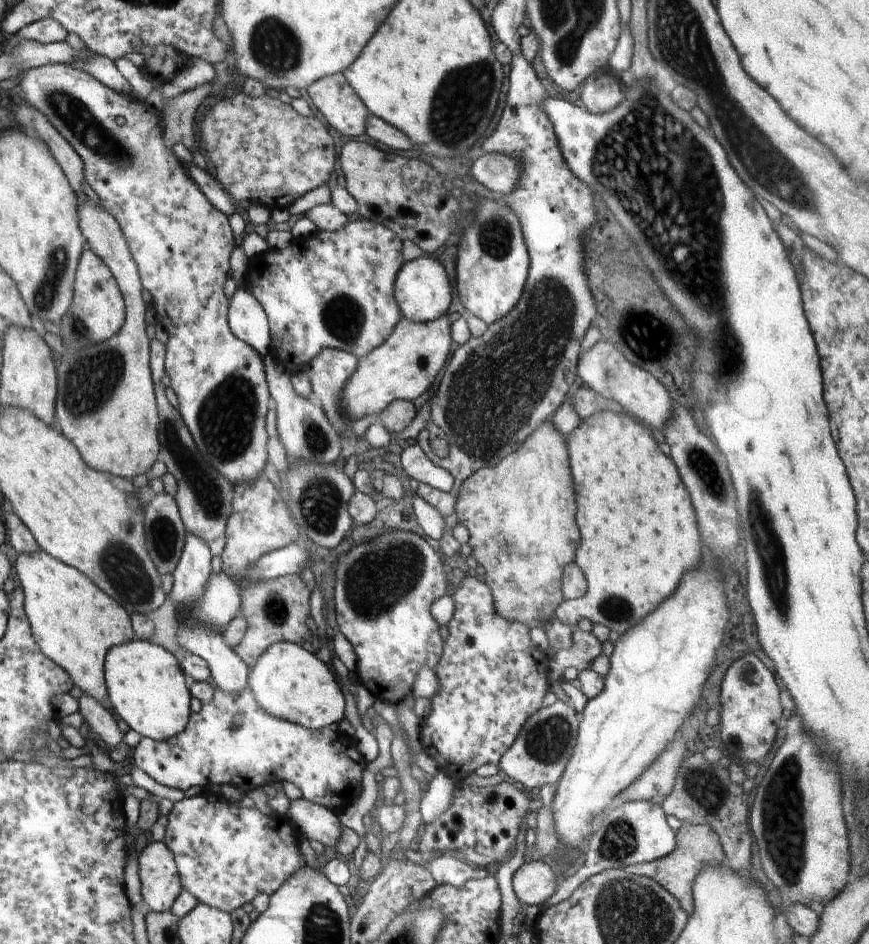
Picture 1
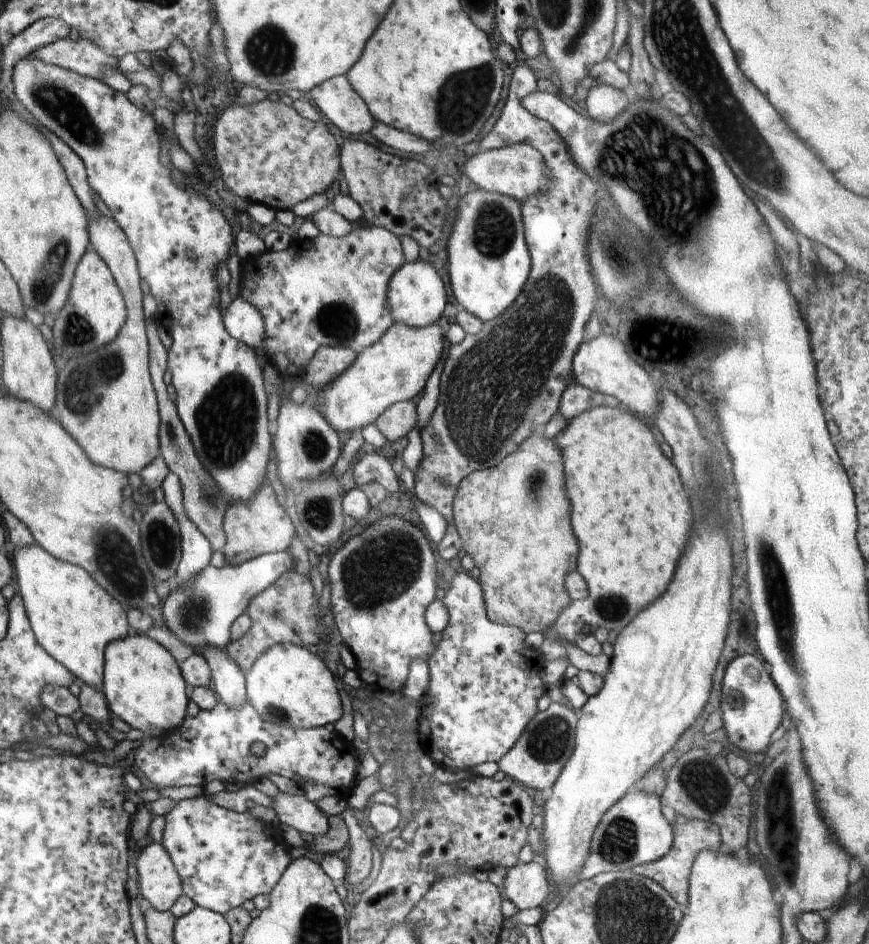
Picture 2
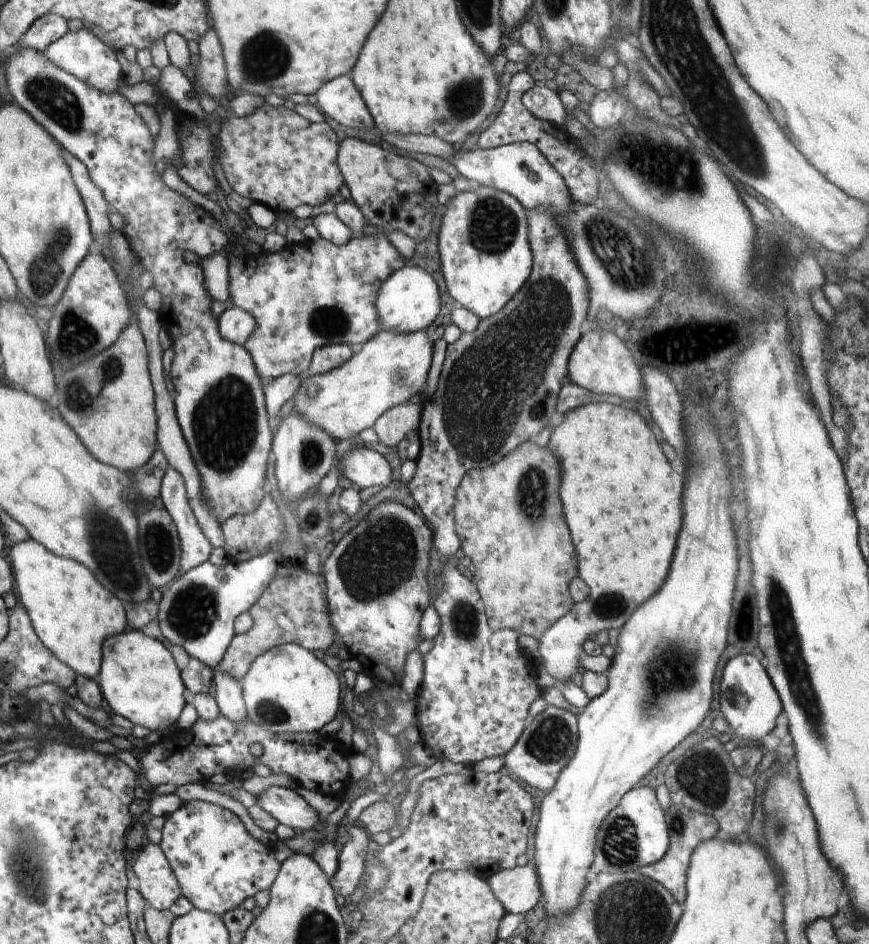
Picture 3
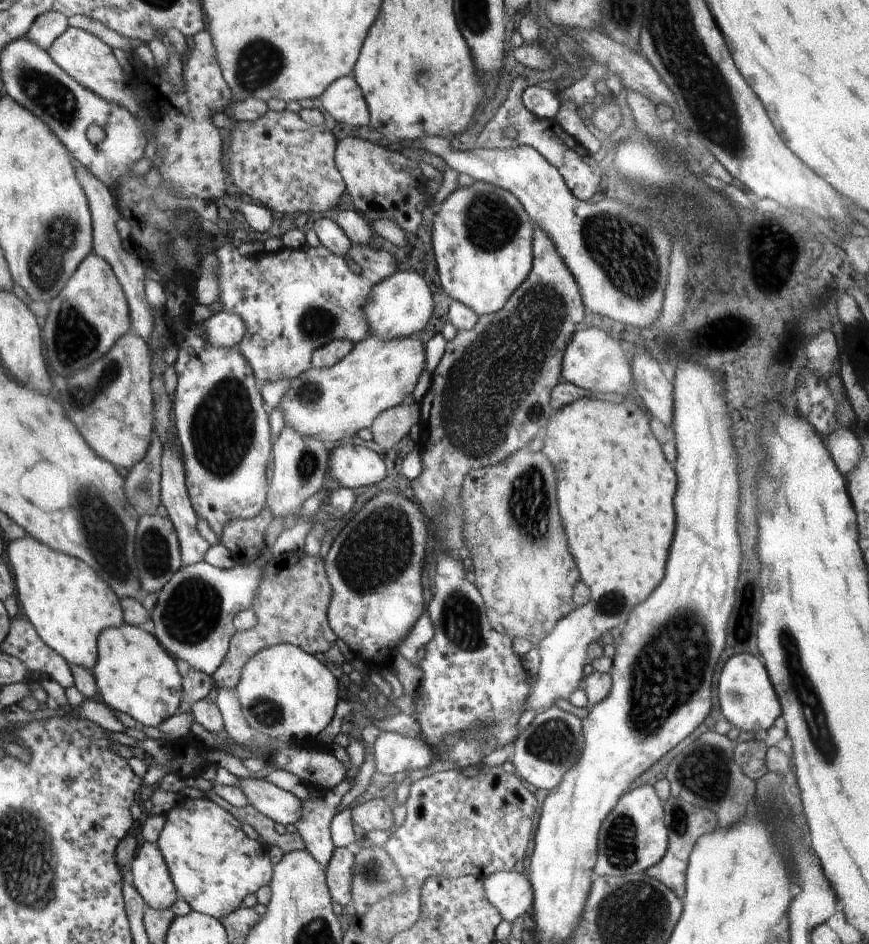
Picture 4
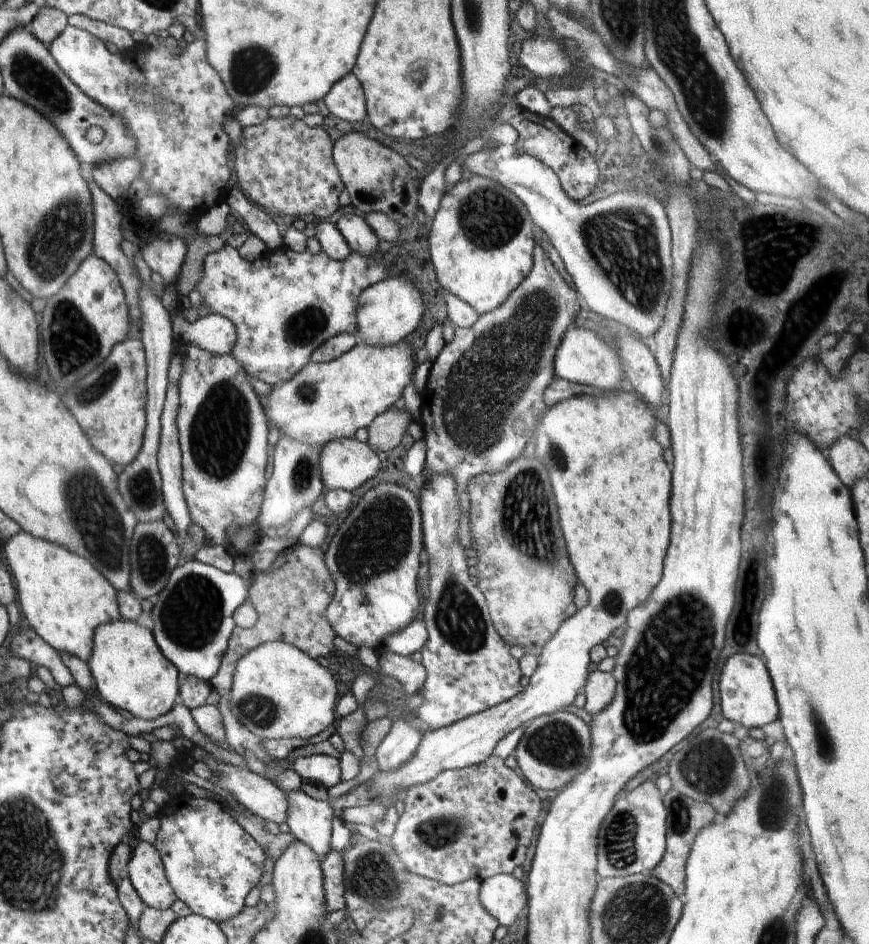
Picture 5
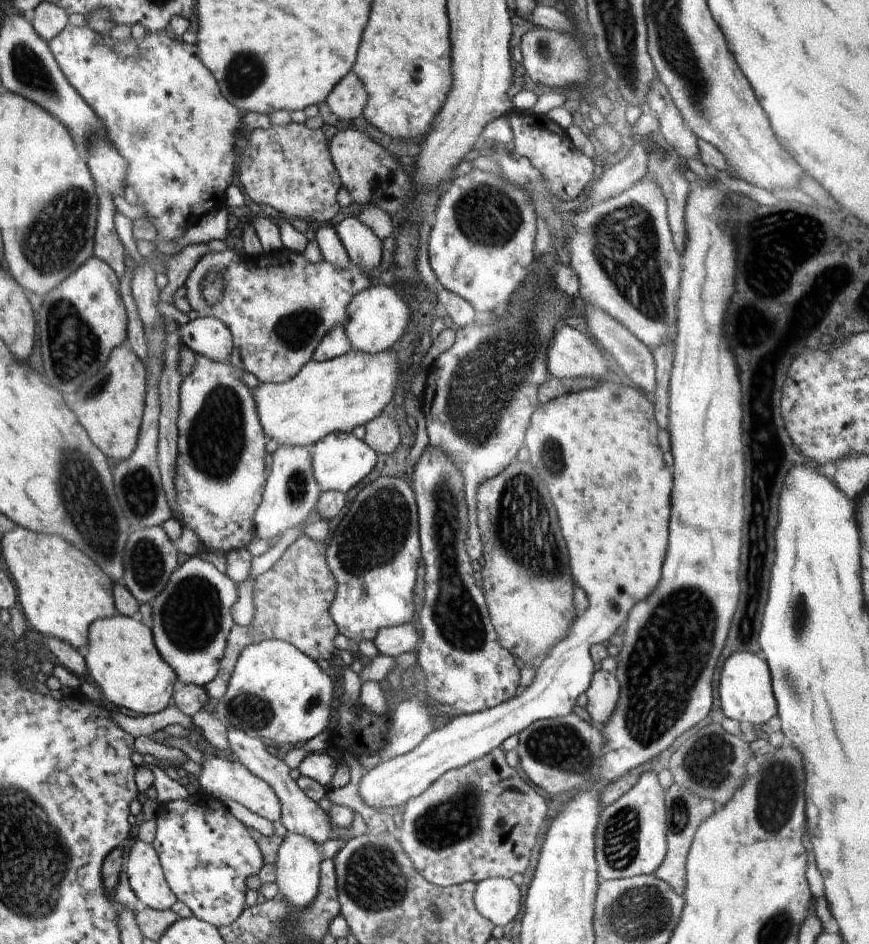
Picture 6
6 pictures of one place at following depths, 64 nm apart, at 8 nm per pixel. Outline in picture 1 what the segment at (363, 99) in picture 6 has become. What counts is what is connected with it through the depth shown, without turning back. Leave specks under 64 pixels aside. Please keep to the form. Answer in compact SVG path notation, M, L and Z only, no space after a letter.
M343 73L316 80L307 91L312 104L336 132L350 138L358 138L366 132L369 111Z

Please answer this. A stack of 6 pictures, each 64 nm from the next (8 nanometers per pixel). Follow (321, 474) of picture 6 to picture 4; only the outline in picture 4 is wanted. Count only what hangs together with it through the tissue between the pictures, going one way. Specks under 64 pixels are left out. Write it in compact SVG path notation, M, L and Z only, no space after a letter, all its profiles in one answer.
M342 444L334 447L328 458L328 477L330 476L340 487L355 491L356 488L370 489L380 480L384 480L386 467L383 458L376 452L358 444Z

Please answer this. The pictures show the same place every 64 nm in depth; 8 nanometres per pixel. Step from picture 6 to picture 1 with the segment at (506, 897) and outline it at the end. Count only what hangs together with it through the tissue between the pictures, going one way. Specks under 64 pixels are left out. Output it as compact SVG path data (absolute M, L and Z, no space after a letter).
M546 860L526 861L514 873L514 894L522 906L541 906L556 890L556 872Z

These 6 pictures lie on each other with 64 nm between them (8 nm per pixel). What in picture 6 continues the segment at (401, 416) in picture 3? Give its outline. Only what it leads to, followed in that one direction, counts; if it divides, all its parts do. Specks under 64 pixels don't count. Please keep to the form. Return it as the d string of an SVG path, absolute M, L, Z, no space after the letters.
M389 411L380 414L365 424L364 442L379 454L392 454L402 440L398 422Z

